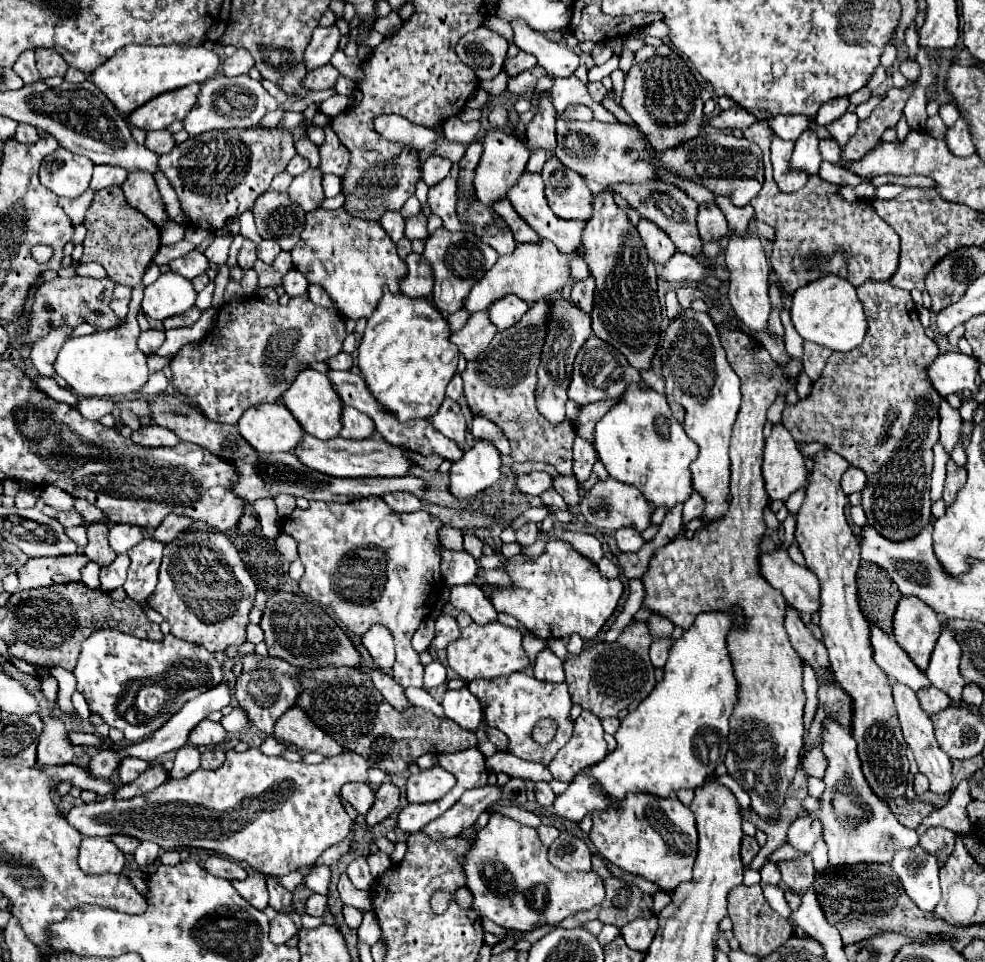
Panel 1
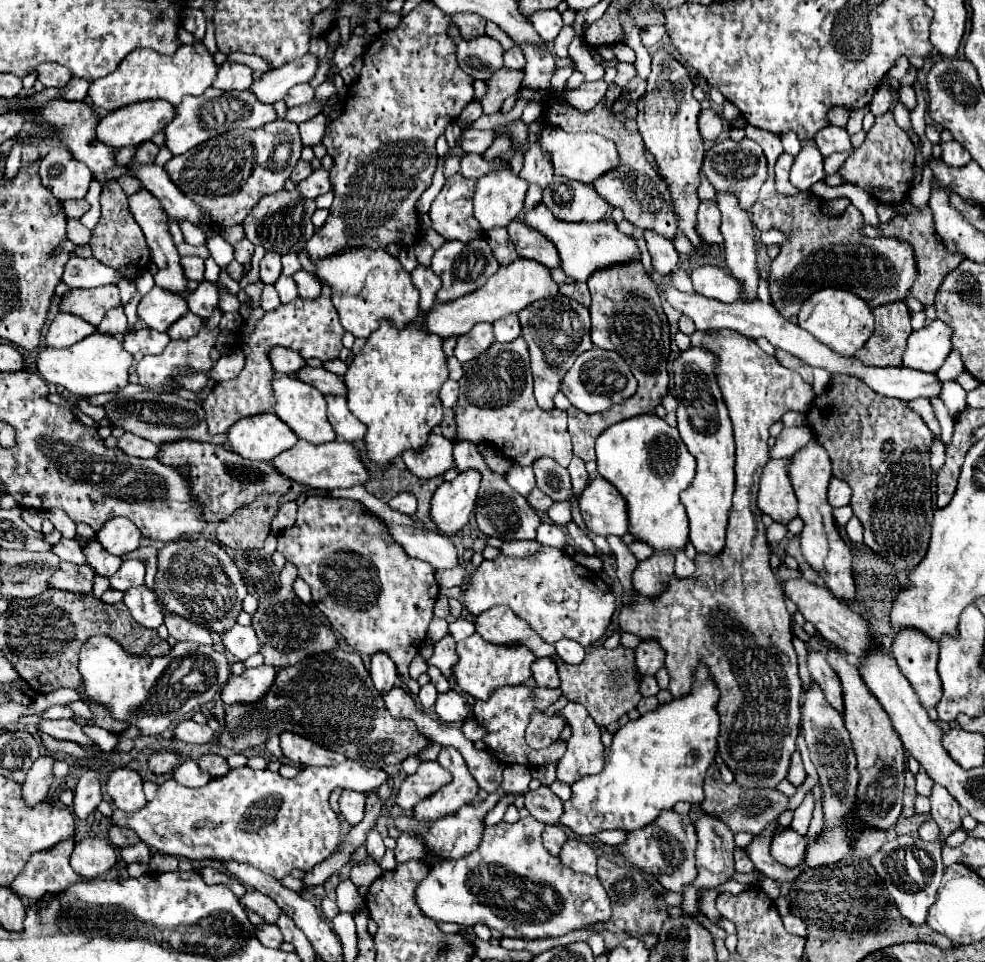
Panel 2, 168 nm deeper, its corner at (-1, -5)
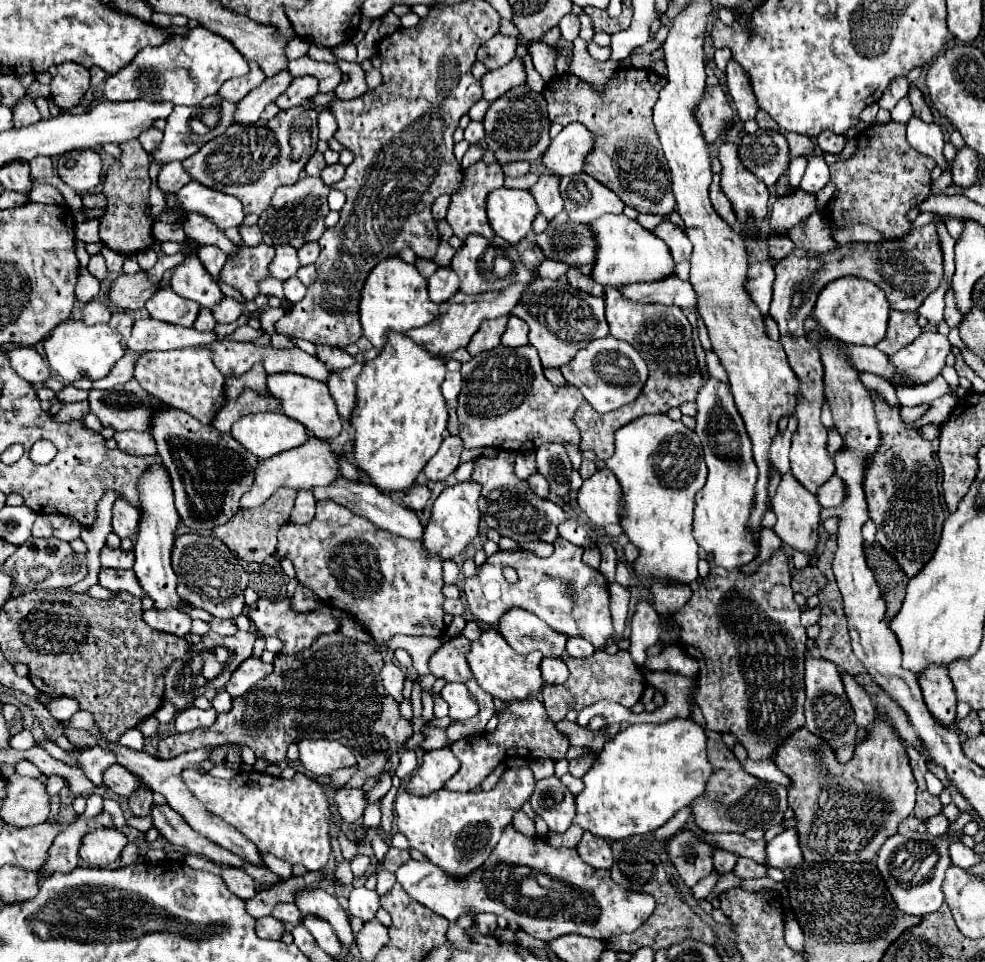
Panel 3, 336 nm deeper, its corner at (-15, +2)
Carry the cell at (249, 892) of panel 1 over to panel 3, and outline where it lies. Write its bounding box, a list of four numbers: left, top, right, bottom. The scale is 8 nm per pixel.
[272,902,302,924]

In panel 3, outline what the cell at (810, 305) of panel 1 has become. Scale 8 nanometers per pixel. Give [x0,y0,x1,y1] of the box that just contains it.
[814,278,890,346]

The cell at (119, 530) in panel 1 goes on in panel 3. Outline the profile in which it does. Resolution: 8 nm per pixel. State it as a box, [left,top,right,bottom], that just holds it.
[112,498,140,540]

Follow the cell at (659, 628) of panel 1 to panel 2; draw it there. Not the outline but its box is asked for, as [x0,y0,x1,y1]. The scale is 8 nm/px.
[634,641,664,675]

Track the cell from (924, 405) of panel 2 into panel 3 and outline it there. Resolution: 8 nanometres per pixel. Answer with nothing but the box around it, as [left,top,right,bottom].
[902,404,930,422]

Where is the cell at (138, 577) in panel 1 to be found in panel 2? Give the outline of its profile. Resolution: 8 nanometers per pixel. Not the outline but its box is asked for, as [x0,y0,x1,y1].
[124,587,164,629]

